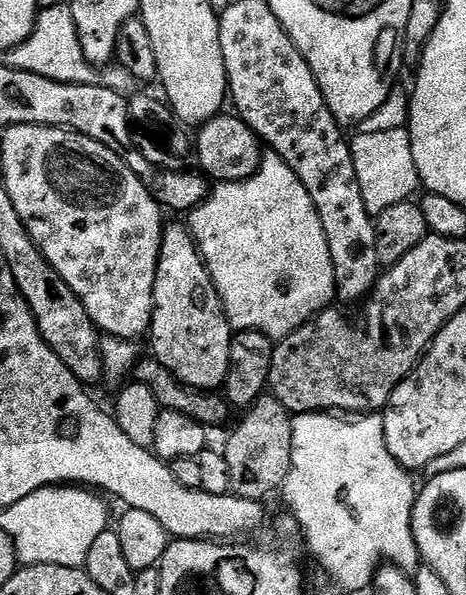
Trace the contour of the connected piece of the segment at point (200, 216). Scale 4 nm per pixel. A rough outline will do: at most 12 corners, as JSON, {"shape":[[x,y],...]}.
{"shape":[[275,152],[188,227],[235,329],[335,303],[328,238]]}

